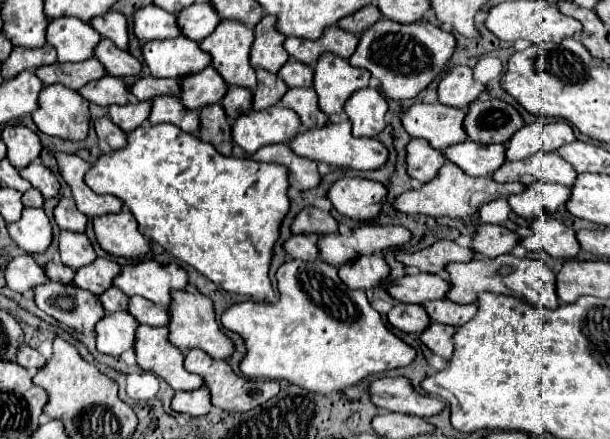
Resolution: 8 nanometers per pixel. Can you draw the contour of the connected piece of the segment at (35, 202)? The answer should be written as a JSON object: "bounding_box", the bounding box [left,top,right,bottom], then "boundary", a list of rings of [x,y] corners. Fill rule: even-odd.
{"bounding_box":[22,189,44,207],"boundary":[[[28,189],[22,195],[22,203],[24,203],[24,207],[42,207],[44,199],[42,199],[42,193],[38,193],[38,189]]]}

